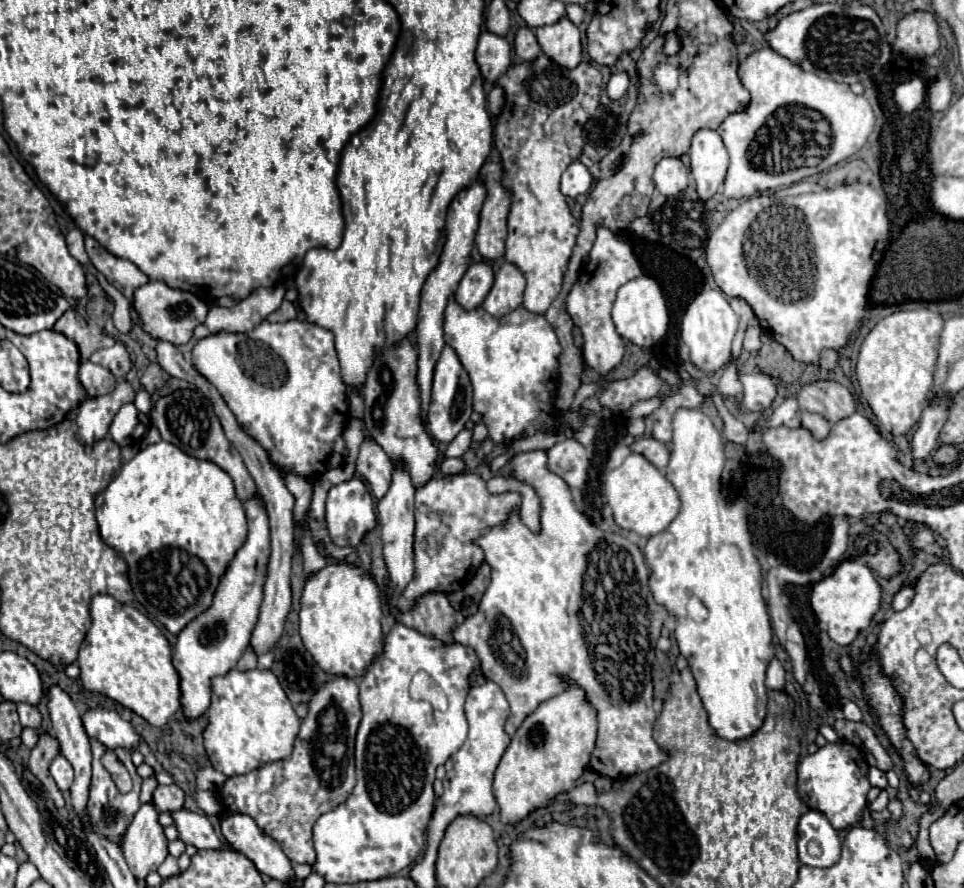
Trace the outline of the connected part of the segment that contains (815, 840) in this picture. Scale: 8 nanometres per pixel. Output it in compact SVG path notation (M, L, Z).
M809 810L801 816L797 830L797 848L801 864L827 868L839 860L841 838L825 814Z

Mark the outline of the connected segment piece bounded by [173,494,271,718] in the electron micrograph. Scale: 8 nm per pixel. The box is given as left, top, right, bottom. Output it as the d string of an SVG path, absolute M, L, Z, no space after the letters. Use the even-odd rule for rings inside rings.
M255 494L255 498L249 498L245 502L245 512L247 512L247 520L249 520L247 540L237 550L235 558L229 562L227 574L223 574L223 578L215 590L213 604L203 614L199 614L199 618L195 618L195 622L189 622L177 636L177 644L175 644L175 652L173 652L173 666L177 668L177 672L181 676L181 706L183 706L183 714L187 718L197 718L209 708L213 678L223 676L223 674L227 674L227 670L233 670L237 666L239 658L243 656L243 652L249 646L251 632L257 624L259 608L263 602L263 582L267 578L267 562L269 562L269 554L271 554L269 518L267 518L267 510L263 506L263 498L259 498L259 494Z

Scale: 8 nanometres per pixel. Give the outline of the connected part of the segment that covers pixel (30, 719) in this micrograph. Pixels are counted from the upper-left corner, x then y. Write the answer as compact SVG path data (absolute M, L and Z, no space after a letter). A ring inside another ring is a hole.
M19 702L17 704L17 714L19 714L19 720L23 726L33 726L33 728L39 728L41 724L41 714L35 706L31 704L25 704L25 702Z

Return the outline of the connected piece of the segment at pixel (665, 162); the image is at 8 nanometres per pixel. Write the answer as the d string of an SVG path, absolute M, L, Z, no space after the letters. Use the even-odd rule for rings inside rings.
M663 158L655 166L653 174L655 186L665 196L677 196L681 190L689 186L689 172L681 158Z

